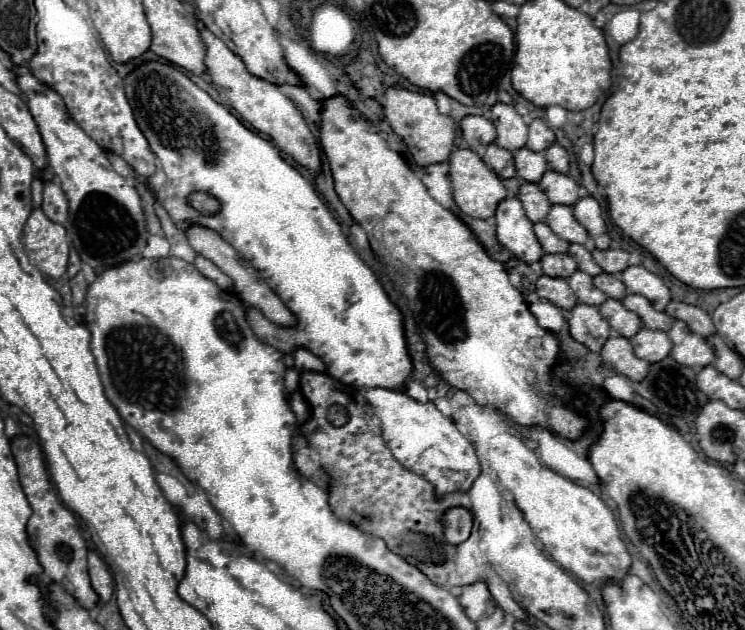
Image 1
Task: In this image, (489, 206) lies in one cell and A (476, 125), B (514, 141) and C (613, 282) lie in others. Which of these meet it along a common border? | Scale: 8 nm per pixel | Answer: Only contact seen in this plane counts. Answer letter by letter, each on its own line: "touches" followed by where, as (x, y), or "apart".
A: touches (470, 147)
B: apart
C: apart

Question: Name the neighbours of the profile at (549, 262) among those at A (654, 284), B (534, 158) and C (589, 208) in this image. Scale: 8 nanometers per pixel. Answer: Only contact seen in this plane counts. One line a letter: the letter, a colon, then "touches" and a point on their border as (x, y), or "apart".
A: apart
B: apart
C: apart

